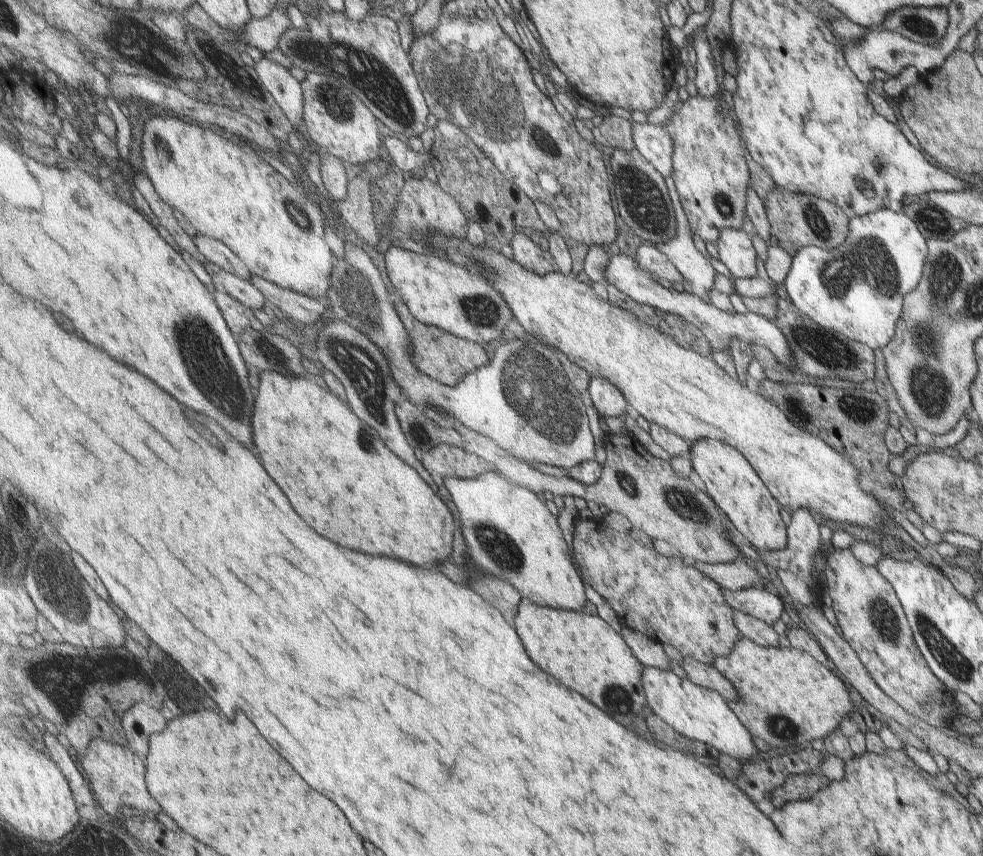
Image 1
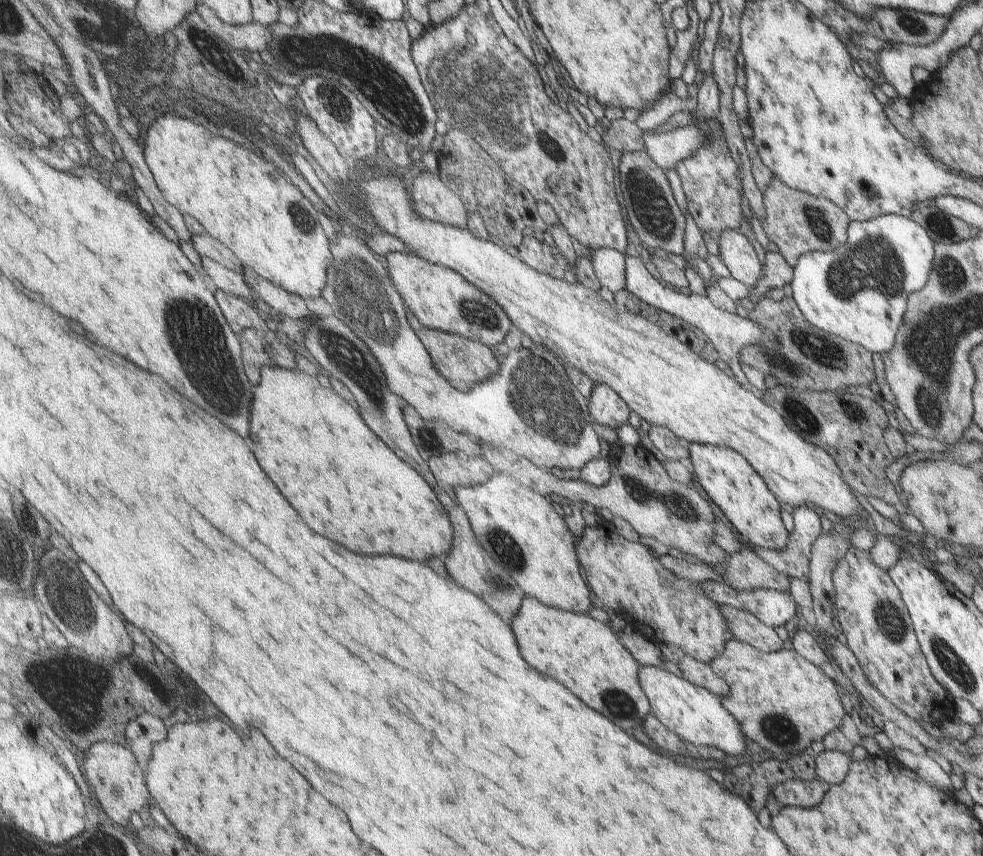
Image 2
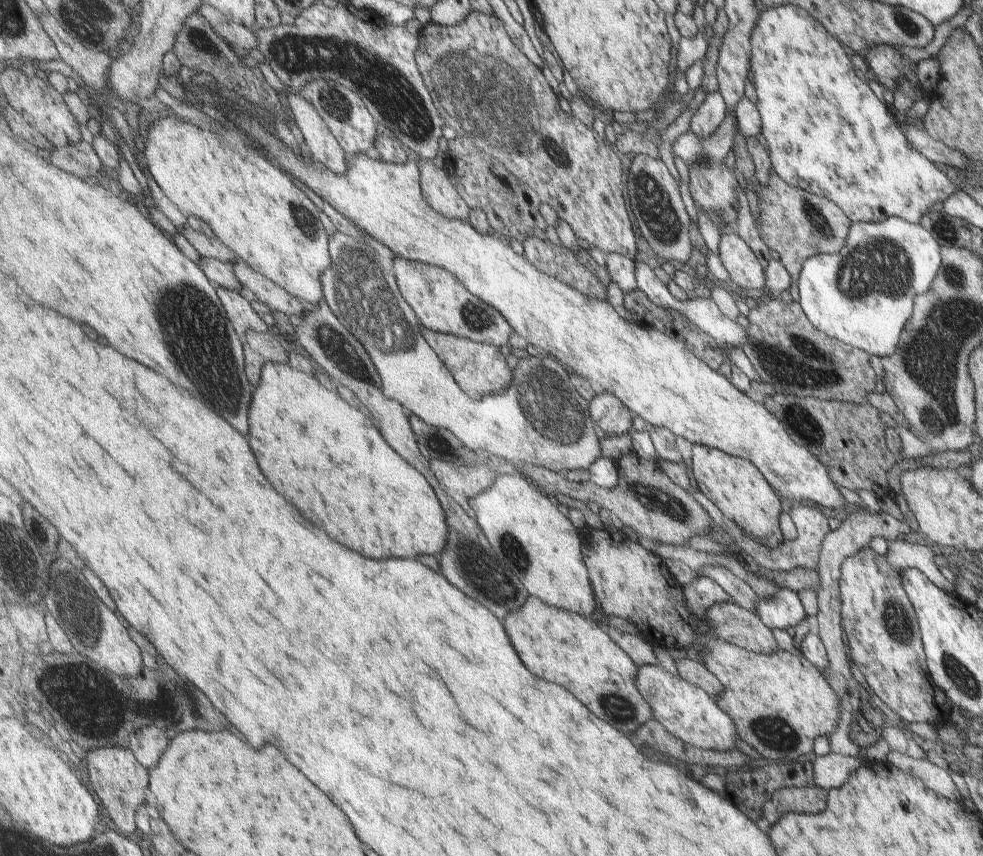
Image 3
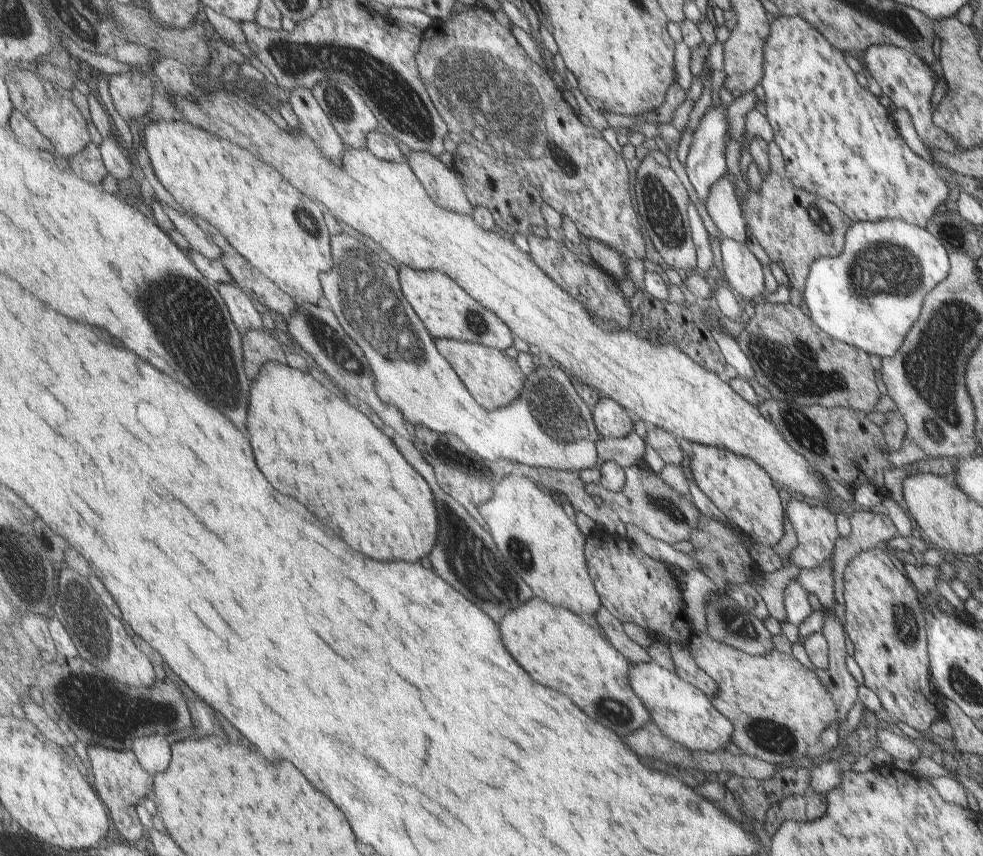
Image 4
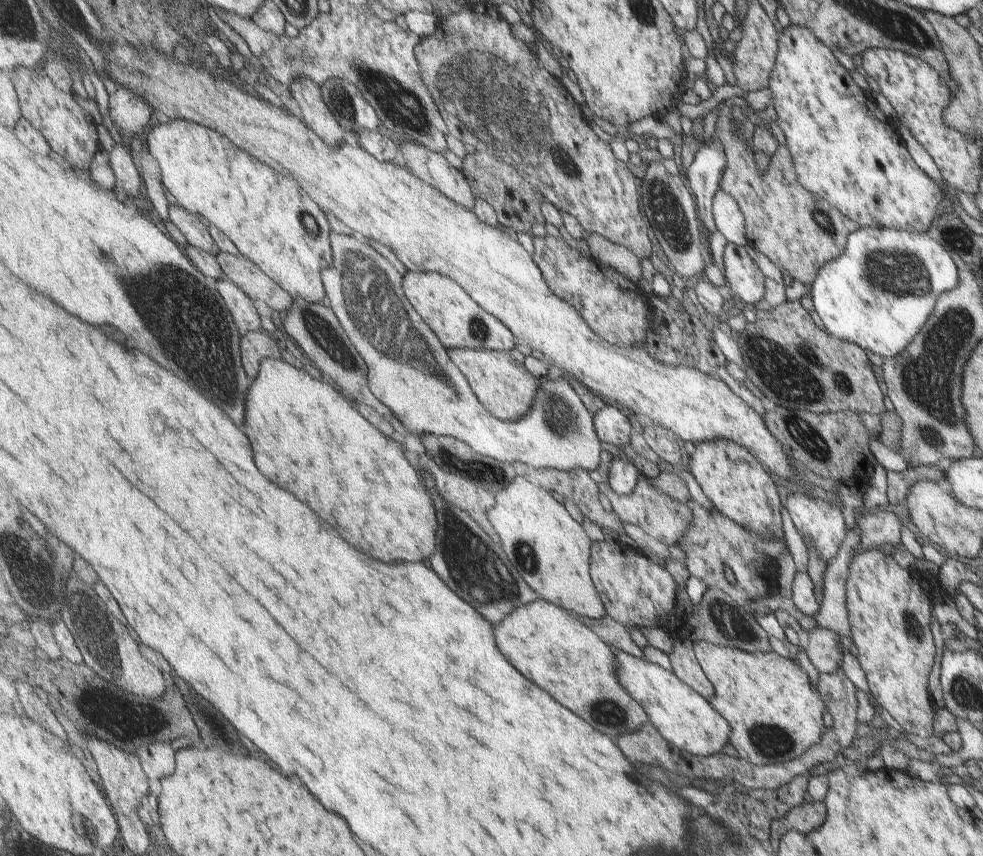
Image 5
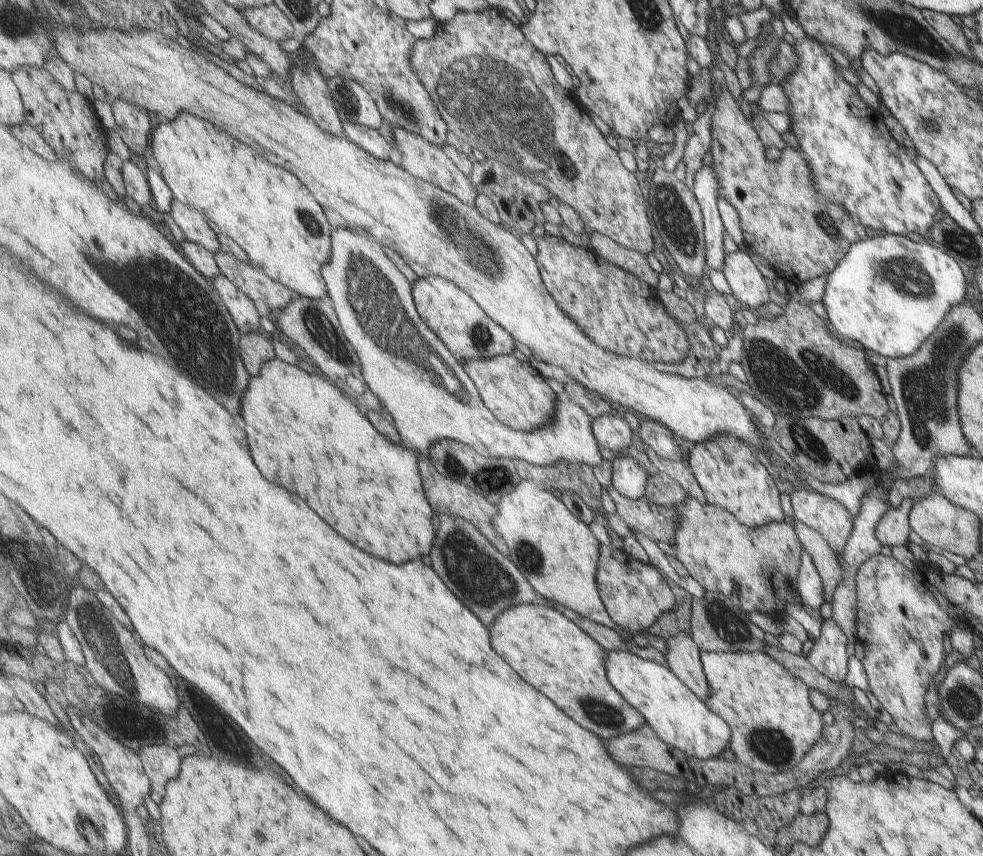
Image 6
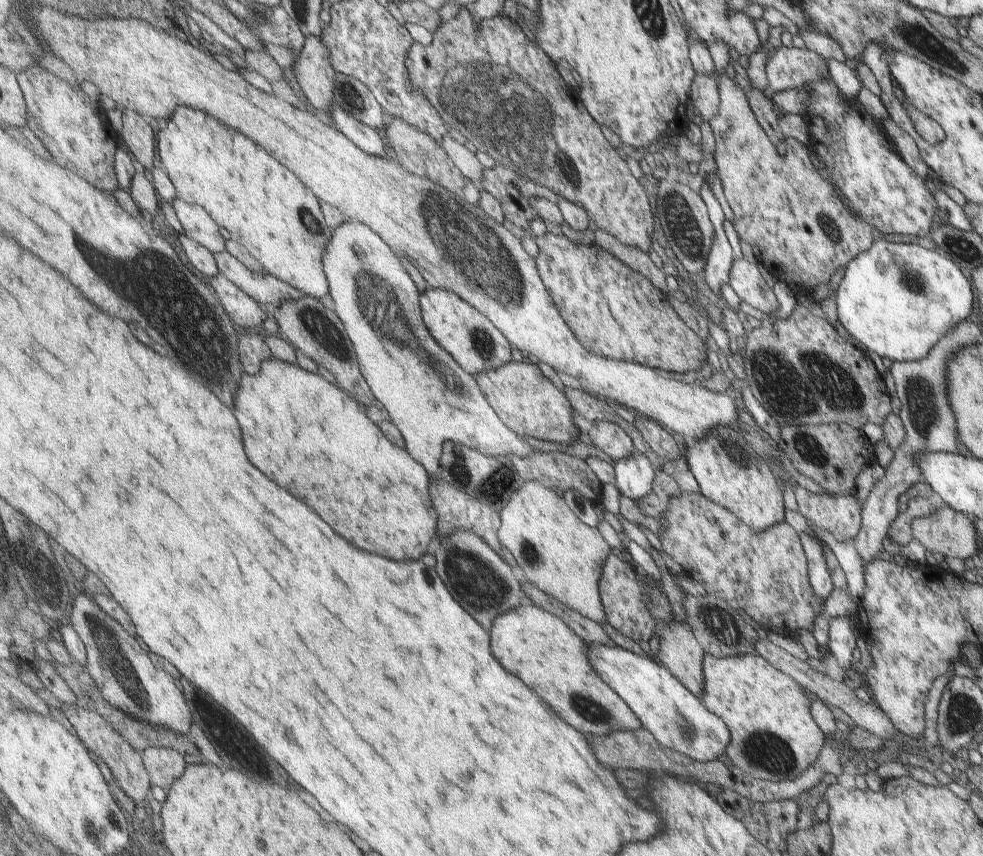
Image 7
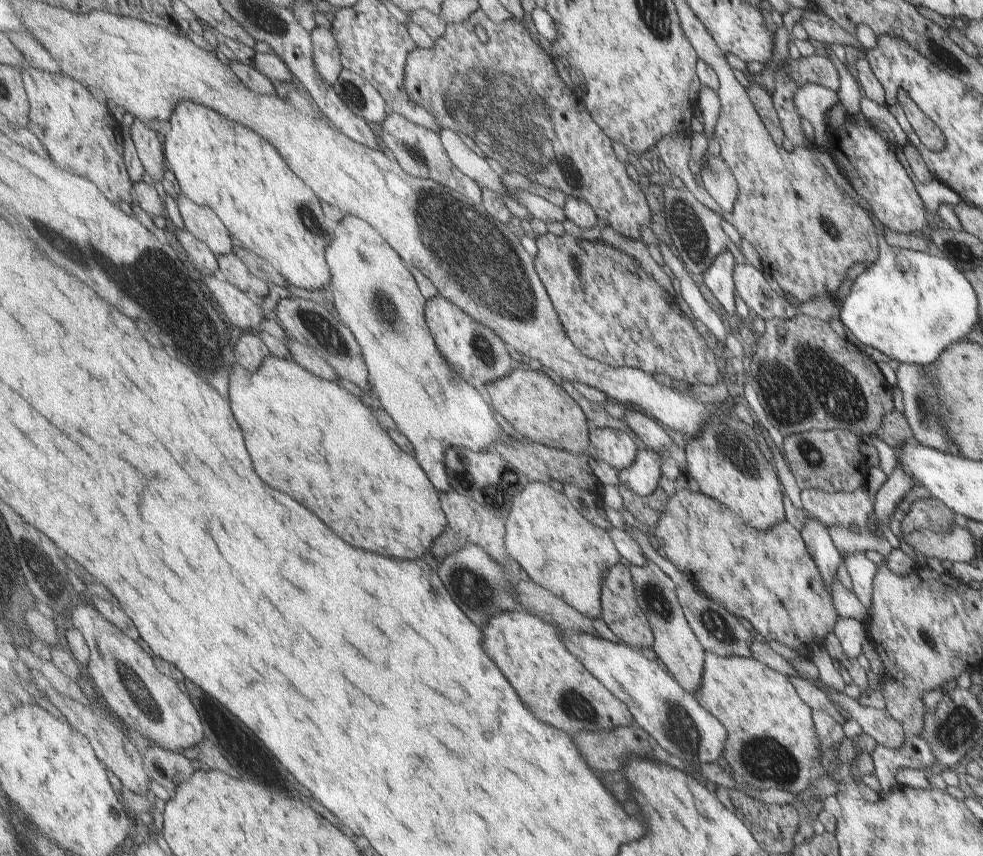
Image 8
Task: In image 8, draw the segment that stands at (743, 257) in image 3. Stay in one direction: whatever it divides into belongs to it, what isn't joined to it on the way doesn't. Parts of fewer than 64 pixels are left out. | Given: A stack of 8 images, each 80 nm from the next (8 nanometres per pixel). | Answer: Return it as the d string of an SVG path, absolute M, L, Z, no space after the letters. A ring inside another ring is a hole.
M748 262L734 265L732 279L737 296L757 317L786 319L801 314L797 306L789 305L783 296L772 291L761 272Z

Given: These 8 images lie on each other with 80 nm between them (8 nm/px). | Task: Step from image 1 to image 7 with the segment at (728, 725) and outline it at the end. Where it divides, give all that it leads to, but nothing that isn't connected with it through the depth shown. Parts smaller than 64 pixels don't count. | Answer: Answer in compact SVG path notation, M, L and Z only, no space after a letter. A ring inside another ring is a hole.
M591 645L588 659L600 677L637 713L642 726L649 729L661 746L669 747L693 760L714 760L726 750L729 731L725 723L705 710L669 670L649 657L639 656L617 645Z

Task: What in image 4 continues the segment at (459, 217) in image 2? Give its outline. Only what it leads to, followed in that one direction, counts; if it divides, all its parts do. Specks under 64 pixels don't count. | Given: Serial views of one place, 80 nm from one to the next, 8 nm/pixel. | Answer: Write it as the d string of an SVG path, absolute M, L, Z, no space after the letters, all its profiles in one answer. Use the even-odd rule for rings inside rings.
M411 150L409 154L407 162L417 169L417 174L423 179L434 201L458 213L474 214L475 207L465 194L465 178L457 170L451 170L431 153Z

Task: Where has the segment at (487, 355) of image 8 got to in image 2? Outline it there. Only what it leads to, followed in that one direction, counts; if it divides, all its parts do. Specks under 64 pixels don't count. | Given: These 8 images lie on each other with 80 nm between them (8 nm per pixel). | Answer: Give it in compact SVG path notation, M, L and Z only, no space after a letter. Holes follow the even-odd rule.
M407 250L389 253L386 257L397 290L408 302L412 314L425 326L478 340L490 347L505 342L507 334L516 332L512 319L501 305L456 270L429 262Z

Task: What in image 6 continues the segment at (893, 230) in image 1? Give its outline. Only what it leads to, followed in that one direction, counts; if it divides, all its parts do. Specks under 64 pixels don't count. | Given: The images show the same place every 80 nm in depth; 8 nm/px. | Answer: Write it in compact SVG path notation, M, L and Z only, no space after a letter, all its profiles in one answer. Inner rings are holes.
M902 235L863 239L849 249L849 254L829 273L822 304L828 321L837 334L846 340L859 342L864 350L871 350L888 359L911 357L944 320L950 309L965 300L965 278L960 267L945 251L925 242L912 242Z

